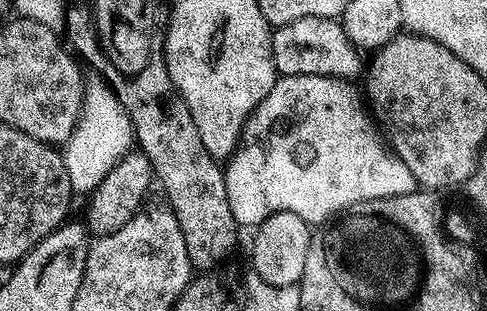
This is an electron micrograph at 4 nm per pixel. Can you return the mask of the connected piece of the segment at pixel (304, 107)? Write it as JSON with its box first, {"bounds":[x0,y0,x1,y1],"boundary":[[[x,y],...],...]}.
{"bounds":[225,76,417,226],"boundary":[[[279,76],[276,79],[273,90],[269,90],[269,94],[265,94],[265,98],[251,113],[247,125],[243,128],[243,134],[239,137],[239,147],[235,149],[235,155],[230,157],[225,166],[229,206],[232,210],[232,218],[239,226],[245,226],[245,224],[257,226],[265,218],[278,212],[292,212],[307,221],[308,224],[319,226],[351,204],[369,202],[377,198],[393,198],[416,191],[417,185],[409,166],[405,166],[405,162],[401,162],[401,158],[395,155],[385,143],[376,121],[365,111],[365,100],[360,89],[358,92],[351,84],[354,83],[350,79],[337,76]]]}

